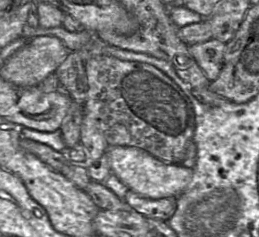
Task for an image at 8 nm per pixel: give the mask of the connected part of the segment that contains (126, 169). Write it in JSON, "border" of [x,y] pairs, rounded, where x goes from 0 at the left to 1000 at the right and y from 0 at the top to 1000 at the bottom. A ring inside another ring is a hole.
{"border":[[[429,616],[405,641],[429,730],[440,734],[498,802],[575,840],[687,831],[737,768],[745,713],[699,692],[637,688],[556,633],[494,616]]]}

